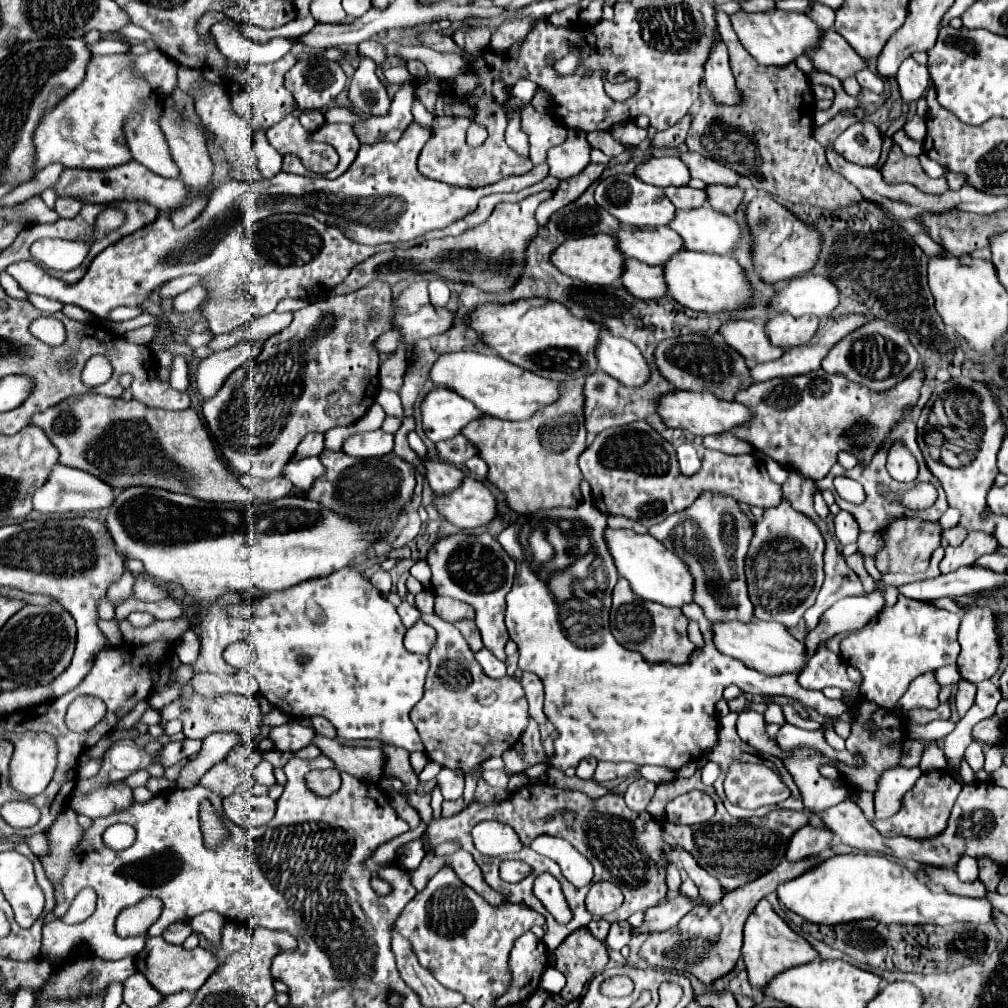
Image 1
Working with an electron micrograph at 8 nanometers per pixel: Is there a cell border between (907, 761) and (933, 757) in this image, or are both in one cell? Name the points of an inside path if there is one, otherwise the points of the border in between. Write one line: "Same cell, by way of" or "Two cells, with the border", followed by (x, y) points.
Two cells, with the border (919, 767), (922, 756), (924, 755), (927, 745), (929, 745), (930, 742)

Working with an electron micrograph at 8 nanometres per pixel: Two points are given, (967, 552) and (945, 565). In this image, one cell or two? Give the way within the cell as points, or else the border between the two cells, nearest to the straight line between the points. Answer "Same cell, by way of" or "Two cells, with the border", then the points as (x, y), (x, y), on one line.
Same cell, by way of (946, 562)

